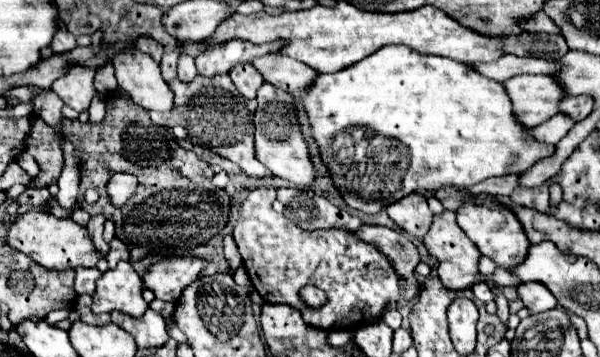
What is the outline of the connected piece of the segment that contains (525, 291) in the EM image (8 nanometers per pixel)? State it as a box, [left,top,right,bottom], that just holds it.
[518,281,556,313]

